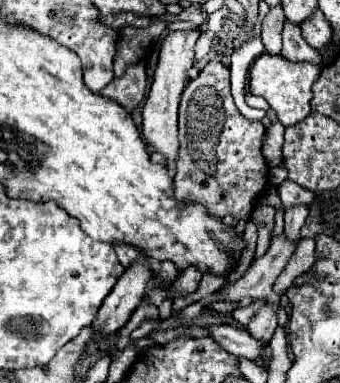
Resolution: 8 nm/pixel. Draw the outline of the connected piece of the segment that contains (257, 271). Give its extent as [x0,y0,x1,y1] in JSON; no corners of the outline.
[225,237,295,326]

